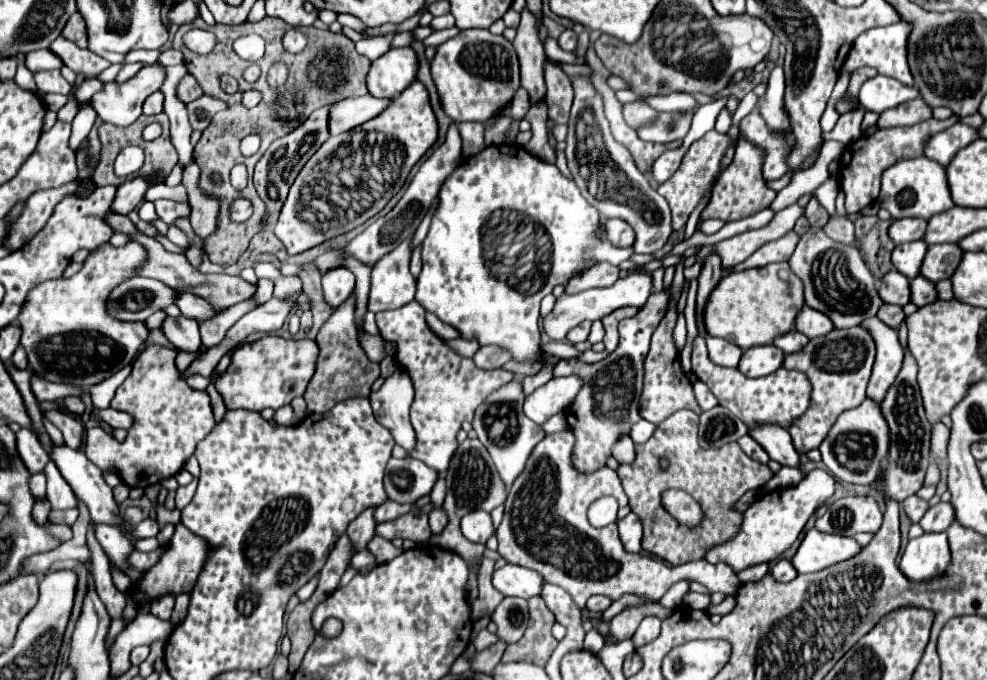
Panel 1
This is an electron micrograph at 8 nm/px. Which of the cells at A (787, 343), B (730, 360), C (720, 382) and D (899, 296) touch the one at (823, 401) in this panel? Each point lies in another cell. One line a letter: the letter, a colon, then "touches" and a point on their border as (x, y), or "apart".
A: touches (799, 350)
B: apart
C: touches (810, 395)
D: apart

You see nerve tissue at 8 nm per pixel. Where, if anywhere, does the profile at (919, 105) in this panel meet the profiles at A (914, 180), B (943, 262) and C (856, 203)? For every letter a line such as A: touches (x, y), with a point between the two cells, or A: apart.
A: apart
B: apart
C: touches (905, 125)

